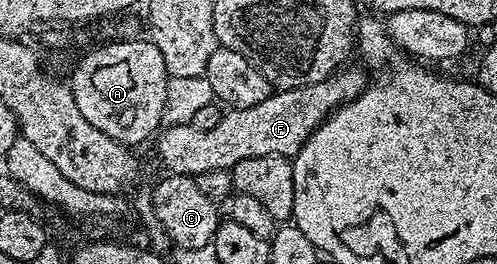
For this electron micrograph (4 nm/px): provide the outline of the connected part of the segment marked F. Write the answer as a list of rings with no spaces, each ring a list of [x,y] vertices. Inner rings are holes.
[[[343,66],[324,81],[316,81],[307,87],[293,87],[290,91],[275,90],[264,101],[260,101],[260,105],[252,105],[248,109],[235,107],[227,110],[222,116],[220,125],[207,131],[196,129],[189,123],[167,126],[157,136],[158,155],[162,158],[163,165],[167,167],[165,170],[171,175],[193,177],[209,170],[230,171],[237,163],[248,157],[297,155],[308,141],[310,134],[328,116],[334,114],[343,103],[352,102],[366,87],[367,72],[361,66],[358,66],[359,68],[350,66]]]

